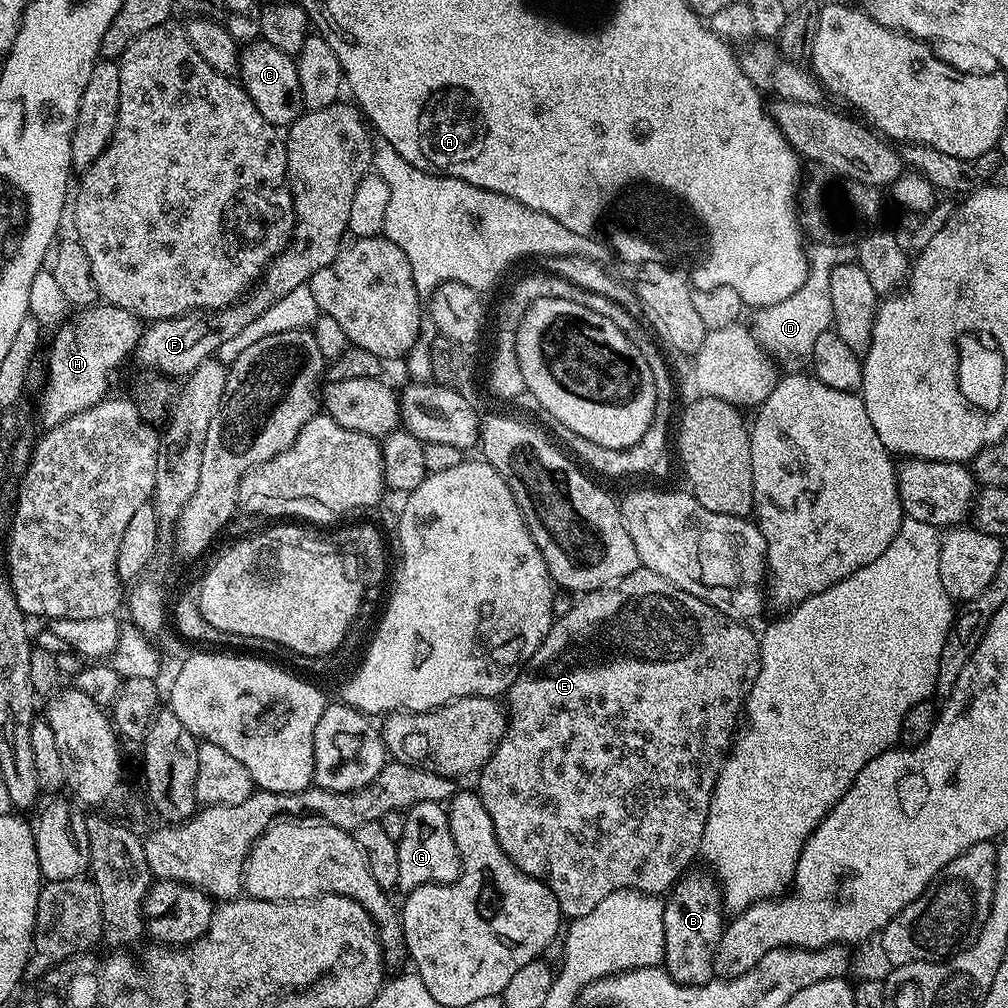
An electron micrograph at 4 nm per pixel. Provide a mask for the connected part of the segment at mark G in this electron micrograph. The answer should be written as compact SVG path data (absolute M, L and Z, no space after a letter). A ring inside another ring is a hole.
M418 802L403 813L403 818L402 834L396 841L396 888L407 894L423 884L453 884L460 876L460 855L454 846L454 834L450 834L447 807L441 802Z

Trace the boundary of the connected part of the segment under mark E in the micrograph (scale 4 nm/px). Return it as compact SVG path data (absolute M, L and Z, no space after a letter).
M641 566L626 574L626 578L583 593L573 603L569 613L553 623L542 646L538 646L527 664L519 669L516 680L506 693L508 726L495 754L478 773L478 795L482 806L486 806L486 814L490 814L490 822L494 822L494 834L502 850L506 850L506 854L522 871L541 880L551 890L554 898L558 898L560 911L565 917L590 914L590 910L594 910L602 898L623 888L649 894L667 893L693 867L692 859L701 855L700 843L710 798L738 732L736 715L741 715L748 691L754 686L754 678L758 678L760 669L758 636L748 627L747 623L739 620L729 620L713 604L707 604L702 598L681 590L666 578Z

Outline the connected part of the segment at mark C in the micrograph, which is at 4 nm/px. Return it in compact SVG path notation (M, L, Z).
M253 42L238 56L238 80L258 106L262 118L277 128L287 129L305 111L303 92L300 89L297 61L289 53L263 42Z

